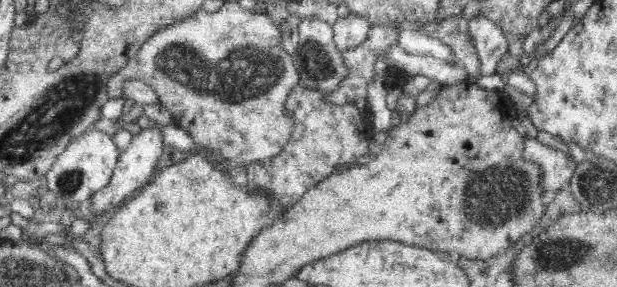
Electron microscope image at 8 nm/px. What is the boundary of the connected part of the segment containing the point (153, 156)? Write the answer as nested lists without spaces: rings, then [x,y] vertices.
[[[156,127],[134,130],[131,143],[119,155],[118,164],[114,167],[112,176],[101,189],[91,194],[88,201],[91,203],[90,215],[99,215],[106,211],[118,208],[129,199],[132,193],[142,188],[154,175],[155,167],[163,153],[164,143],[161,132]]]

